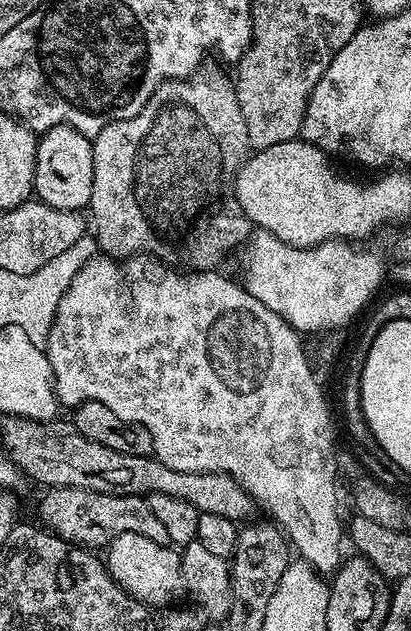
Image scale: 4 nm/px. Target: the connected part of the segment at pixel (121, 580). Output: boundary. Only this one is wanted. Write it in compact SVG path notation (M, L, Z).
M116 535L110 544L105 546L104 564L110 578L124 592L130 594L147 607L162 605L177 595L182 583L182 555L177 548L170 545L152 543L152 539L144 539L144 535Z

